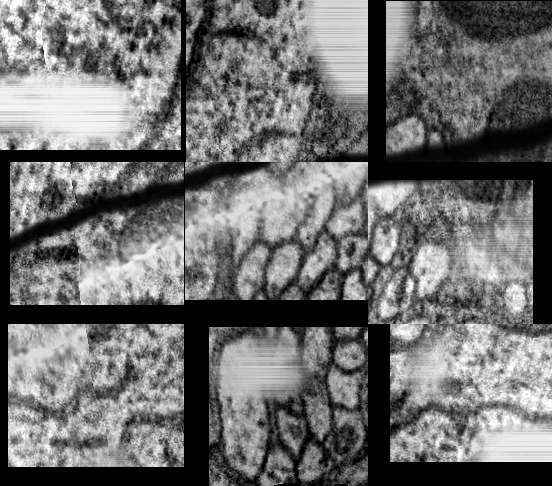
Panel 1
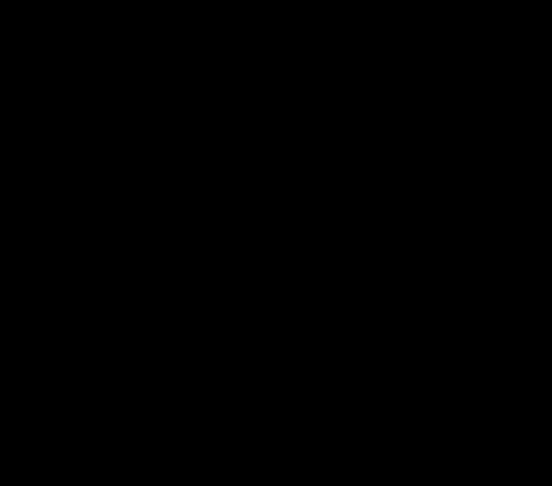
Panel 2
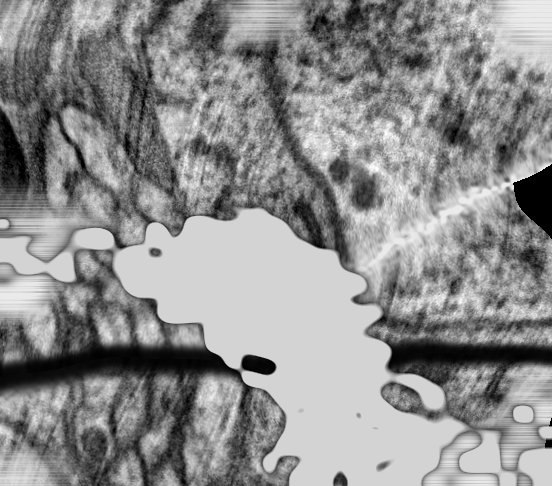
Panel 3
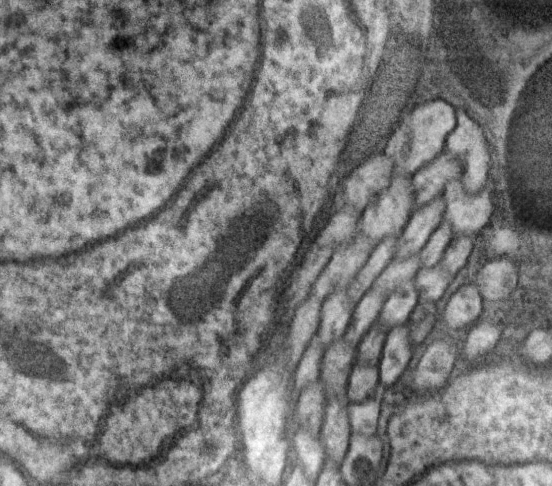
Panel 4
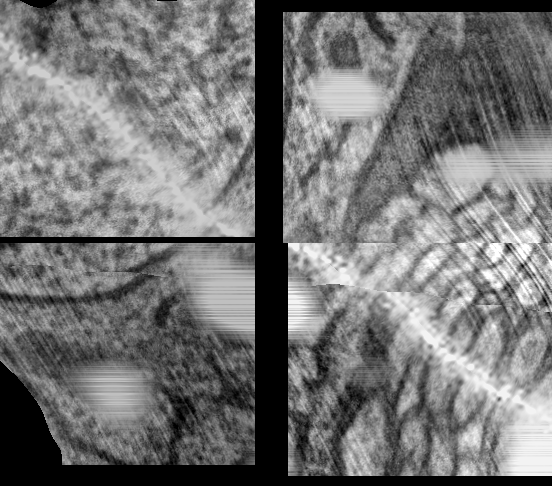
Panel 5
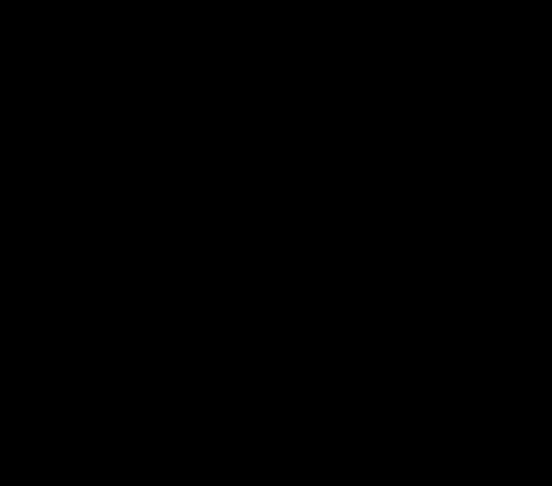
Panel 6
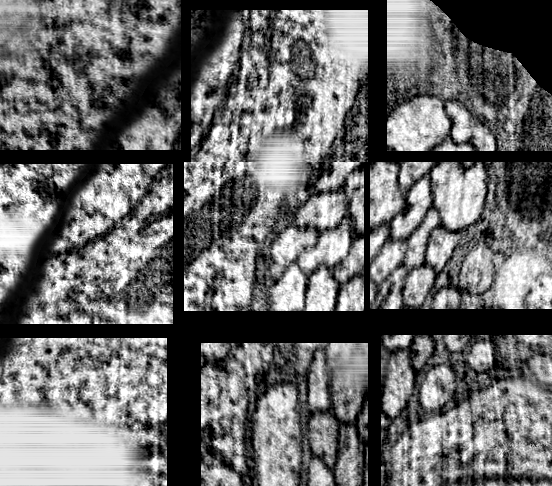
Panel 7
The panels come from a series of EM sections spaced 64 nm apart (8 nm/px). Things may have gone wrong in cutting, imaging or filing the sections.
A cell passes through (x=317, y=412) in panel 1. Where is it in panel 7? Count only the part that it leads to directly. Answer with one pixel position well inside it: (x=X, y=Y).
(x=347, y=474)

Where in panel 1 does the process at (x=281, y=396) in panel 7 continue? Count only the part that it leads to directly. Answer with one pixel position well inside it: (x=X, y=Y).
(x=245, y=417)

